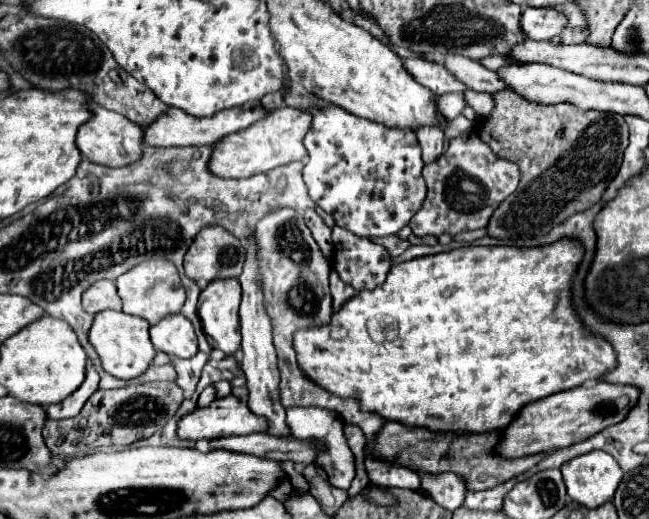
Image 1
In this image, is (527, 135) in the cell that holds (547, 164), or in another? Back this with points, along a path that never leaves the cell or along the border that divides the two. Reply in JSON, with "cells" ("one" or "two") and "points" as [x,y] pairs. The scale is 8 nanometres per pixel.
{"cells":"one","points":[[538,154]]}

